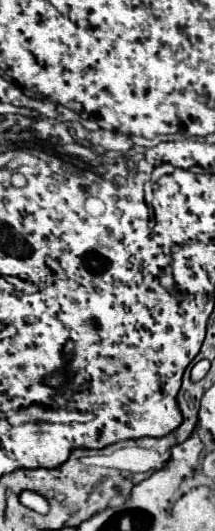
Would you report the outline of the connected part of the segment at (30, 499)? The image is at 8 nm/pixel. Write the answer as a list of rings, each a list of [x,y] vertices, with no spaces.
[[[23,490],[23,492],[19,494],[19,502],[21,502],[23,506],[39,512],[39,514],[47,514],[47,512],[49,512],[49,502],[47,502],[47,498],[45,498],[43,494],[35,492],[35,490]]]

